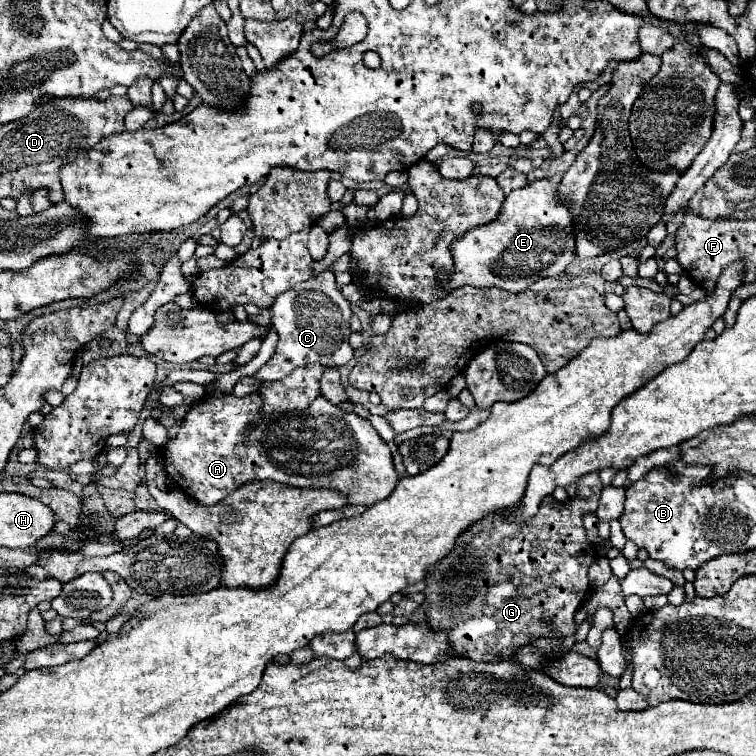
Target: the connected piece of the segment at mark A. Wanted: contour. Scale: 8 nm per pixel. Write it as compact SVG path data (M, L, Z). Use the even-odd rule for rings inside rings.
M257 393L245 397L207 395L197 401L187 411L185 421L179 427L179 435L165 445L165 469L173 485L177 485L181 491L185 491L189 497L197 499L203 505L215 505L223 497L233 493L239 485L255 479L271 479L293 487L341 489L343 493L347 493L351 505L367 507L387 499L393 493L399 481L399 473L395 471L389 445L379 437L379 433L369 421L343 409L335 409L335 405L329 403L325 397L317 397L311 409L307 409L307 413L277 413L259 419L259 407L261 397ZM255 421L259 421L259 425L249 435L243 435L245 427Z

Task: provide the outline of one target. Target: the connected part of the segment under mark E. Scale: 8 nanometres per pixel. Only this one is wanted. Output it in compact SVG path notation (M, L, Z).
M561 175L553 179L533 181L507 195L495 221L469 229L451 243L453 273L437 273L439 287L447 293L473 285L497 287L511 293L525 291L531 283L543 277L553 277L565 271L575 259L573 249L573 219L557 197Z

